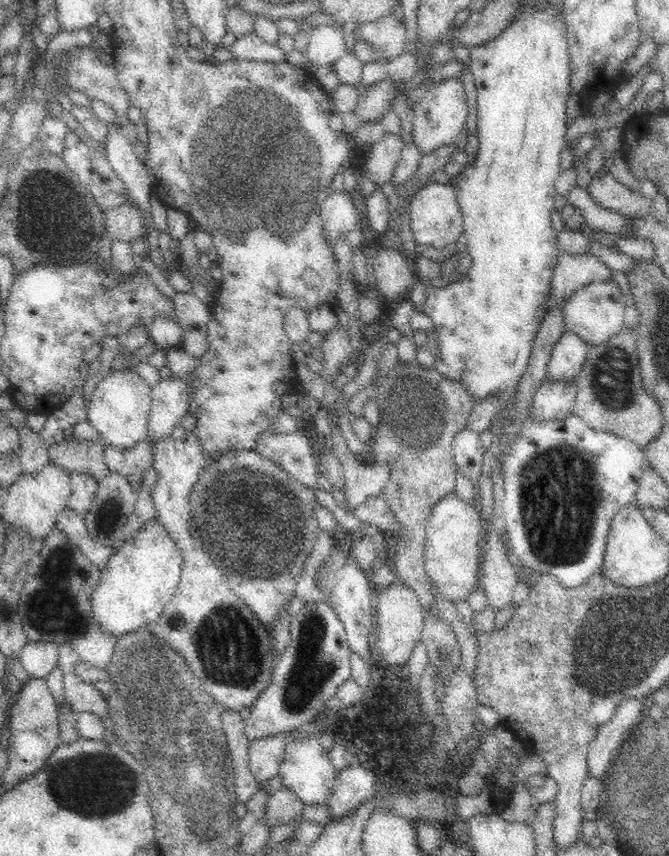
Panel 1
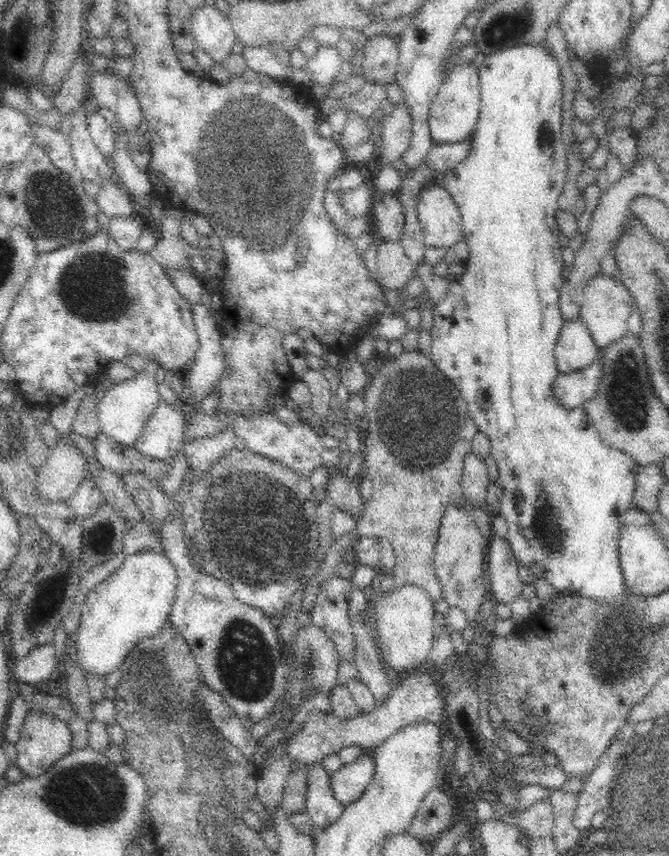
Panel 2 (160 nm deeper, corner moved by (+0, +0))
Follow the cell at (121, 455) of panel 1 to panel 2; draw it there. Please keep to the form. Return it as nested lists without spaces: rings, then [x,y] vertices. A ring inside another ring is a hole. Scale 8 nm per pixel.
[[[236,449],[225,452],[218,460],[215,460],[208,466],[208,469],[204,473],[198,475],[187,474],[183,477],[182,485],[176,494],[165,494],[161,487],[155,486],[152,482],[149,482],[147,478],[139,475],[121,476],[121,480],[124,482],[125,490],[133,497],[134,502],[138,505],[138,508],[142,511],[143,518],[153,532],[155,532],[161,540],[161,528],[168,521],[178,521],[180,527],[182,527],[182,537],[184,537],[184,547],[188,549],[188,555],[194,558],[194,555],[198,552],[200,554],[200,560],[202,560],[202,571],[204,573],[216,577],[218,580],[226,581],[232,588],[236,598],[255,609],[261,610],[266,616],[271,619],[277,620],[282,616],[288,606],[290,606],[292,597],[300,585],[302,572],[312,558],[315,556],[315,551],[319,546],[319,532],[317,528],[317,511],[319,499],[316,498],[316,491],[311,487],[309,478],[304,475],[299,475],[291,468],[284,466],[279,460],[270,459],[266,456],[262,456],[256,452],[252,452],[250,449]]]

